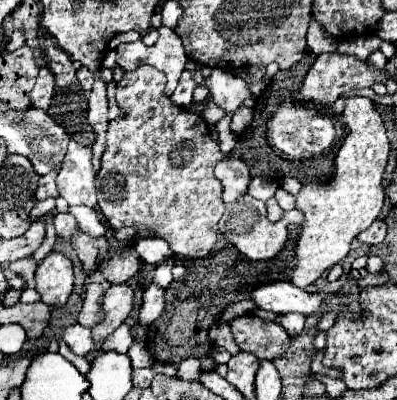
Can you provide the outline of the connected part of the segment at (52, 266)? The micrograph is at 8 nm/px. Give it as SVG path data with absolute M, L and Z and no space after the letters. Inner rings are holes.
M51 252L37 266L35 272L37 292L41 300L49 306L65 306L71 290L73 290L73 264L67 256L59 252Z

